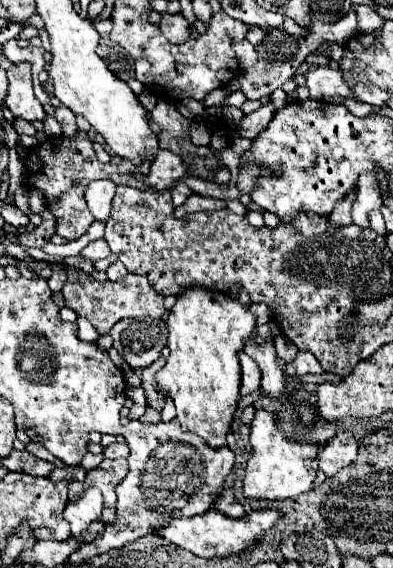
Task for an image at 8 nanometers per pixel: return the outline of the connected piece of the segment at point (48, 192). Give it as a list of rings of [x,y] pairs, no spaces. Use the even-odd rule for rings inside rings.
[[[78,130],[74,136],[52,136],[44,142],[36,144],[32,150],[26,152],[26,172],[24,172],[24,186],[26,188],[38,188],[44,194],[46,208],[56,218],[56,234],[60,234],[64,240],[76,240],[82,236],[90,224],[94,222],[94,216],[88,212],[84,192],[90,182],[101,178],[111,179],[116,185],[134,186],[138,190],[146,190],[148,182],[144,180],[150,172],[150,162],[144,160],[140,166],[122,159],[119,164],[108,162],[102,164],[94,150],[92,142],[88,140],[88,134]],[[142,176],[142,178],[136,178]]]

